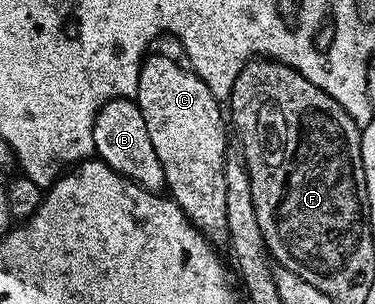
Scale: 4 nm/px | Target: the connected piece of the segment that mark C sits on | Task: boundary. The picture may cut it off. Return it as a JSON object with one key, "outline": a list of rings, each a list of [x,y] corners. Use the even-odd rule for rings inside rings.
{"outline":[[[153,54],[142,59],[136,101],[140,112],[144,112],[152,149],[160,159],[160,168],[164,168],[165,189],[184,217],[207,240],[218,244],[227,237],[228,228],[224,212],[228,188],[224,184],[228,118],[223,103],[208,92],[208,84],[189,65],[173,62],[166,54]]]}

